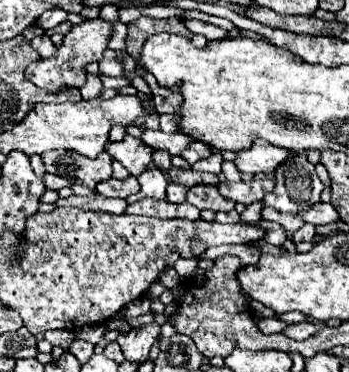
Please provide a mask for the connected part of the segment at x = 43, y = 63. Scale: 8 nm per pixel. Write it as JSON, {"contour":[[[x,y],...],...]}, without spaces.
{"contour":[[[91,19],[83,21],[79,25],[73,25],[73,29],[63,37],[63,45],[57,47],[57,55],[51,59],[41,59],[37,63],[31,63],[25,69],[25,75],[29,81],[33,81],[37,87],[49,89],[49,91],[59,91],[61,87],[83,87],[86,81],[86,71],[83,65],[91,61],[99,61],[103,57],[103,51],[107,49],[107,43],[113,33],[113,23],[107,19]]]}

